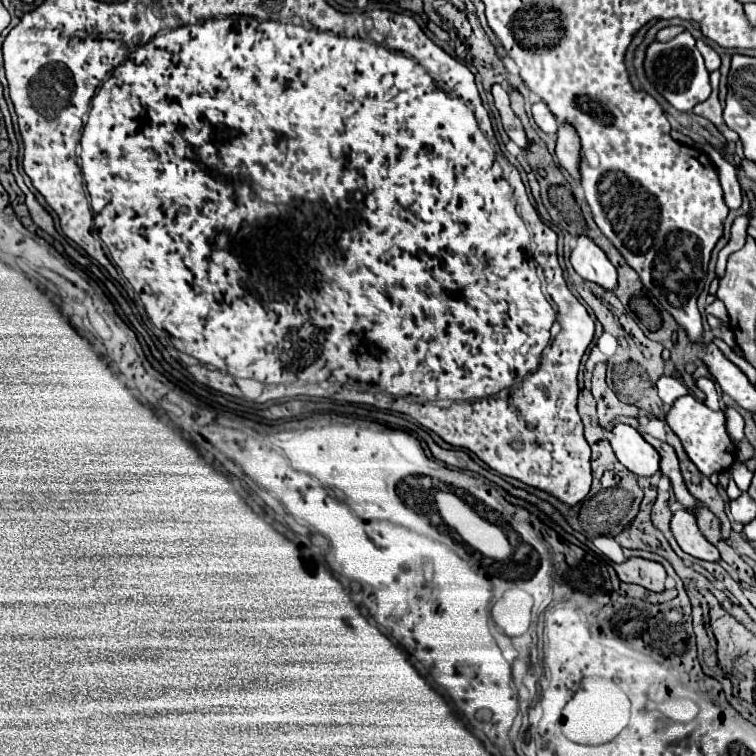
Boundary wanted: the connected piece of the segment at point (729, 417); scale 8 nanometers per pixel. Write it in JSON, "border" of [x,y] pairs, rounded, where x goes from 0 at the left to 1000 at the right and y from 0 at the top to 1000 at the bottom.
{"border":[[[963,541],[960,546],[960,567],[963,567],[963,575],[971,586],[979,586],[984,581],[984,554],[979,552],[976,544],[971,541]]]}

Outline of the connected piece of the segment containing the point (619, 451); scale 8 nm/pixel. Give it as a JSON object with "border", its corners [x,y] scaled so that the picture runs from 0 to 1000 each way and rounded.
{"border":[[[815,562],[807,570],[807,586],[817,610],[841,631],[862,631],[873,620],[870,597],[833,562]]]}

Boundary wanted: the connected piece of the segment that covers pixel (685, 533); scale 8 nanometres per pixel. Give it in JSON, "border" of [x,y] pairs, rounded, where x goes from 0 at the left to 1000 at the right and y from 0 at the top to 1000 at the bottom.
{"border":[[[897,671],[892,676],[889,705],[892,705],[897,721],[902,724],[902,729],[907,729],[910,734],[915,734],[921,739],[931,739],[931,742],[952,739],[950,726],[931,713],[931,708],[926,705],[926,700],[921,694],[921,684],[913,676],[907,676],[902,671]]]}

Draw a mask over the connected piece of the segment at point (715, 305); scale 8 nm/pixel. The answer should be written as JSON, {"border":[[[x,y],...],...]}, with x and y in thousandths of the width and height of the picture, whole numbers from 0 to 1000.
{"border":[[[947,392],[944,399],[934,406],[934,413],[948,419],[959,431],[966,431],[966,422],[960,406]]]}

